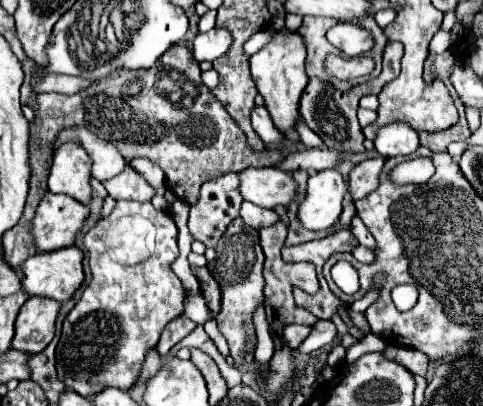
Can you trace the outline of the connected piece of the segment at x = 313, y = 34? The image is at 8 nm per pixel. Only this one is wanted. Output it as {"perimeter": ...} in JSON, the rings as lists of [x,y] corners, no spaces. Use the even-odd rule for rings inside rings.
{"perimeter":[[[303,18],[299,34],[305,38],[305,46],[307,46],[305,66],[307,66],[309,78],[313,78],[313,76],[321,78],[323,76],[323,60],[327,54],[341,54],[325,38],[325,32],[335,22],[337,22],[335,18]]]}

